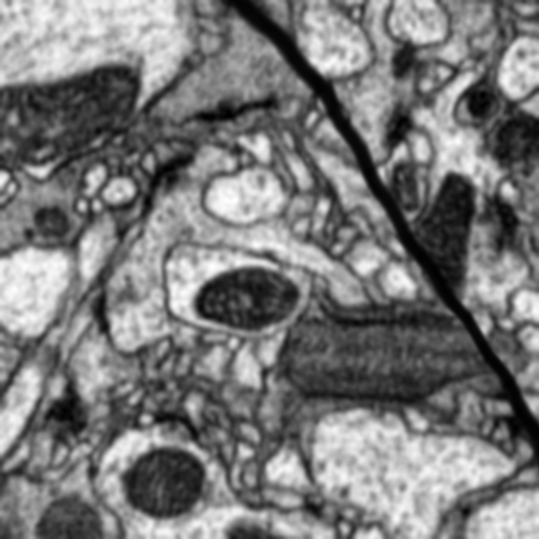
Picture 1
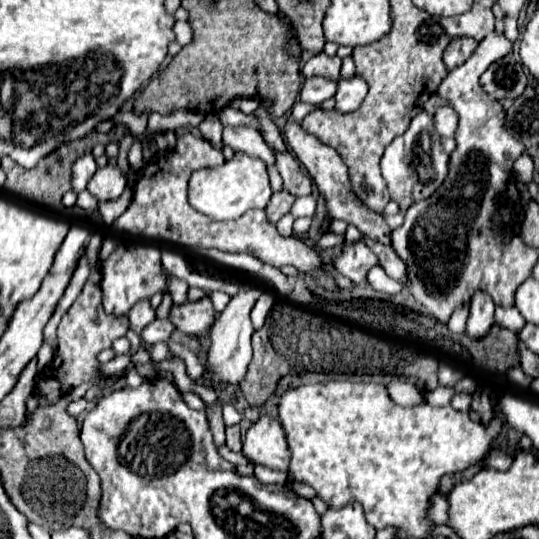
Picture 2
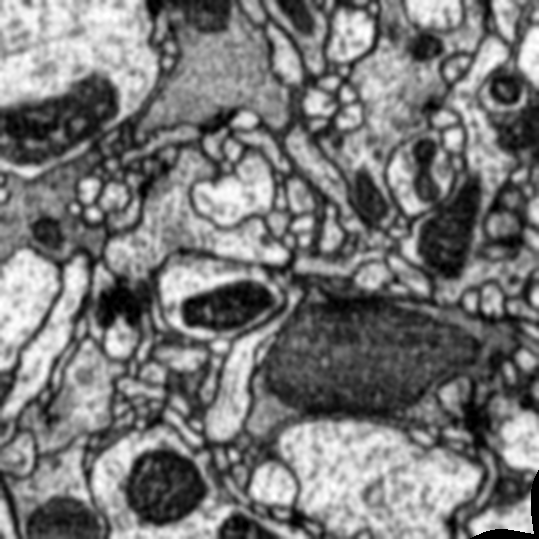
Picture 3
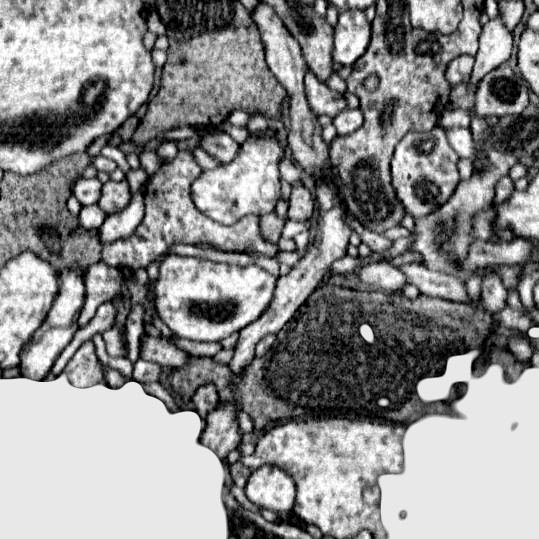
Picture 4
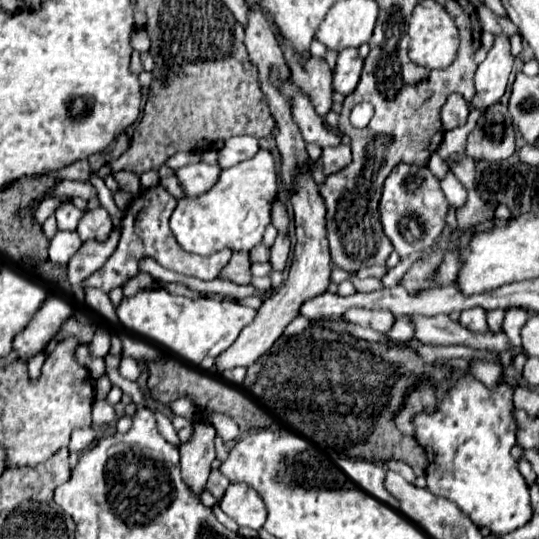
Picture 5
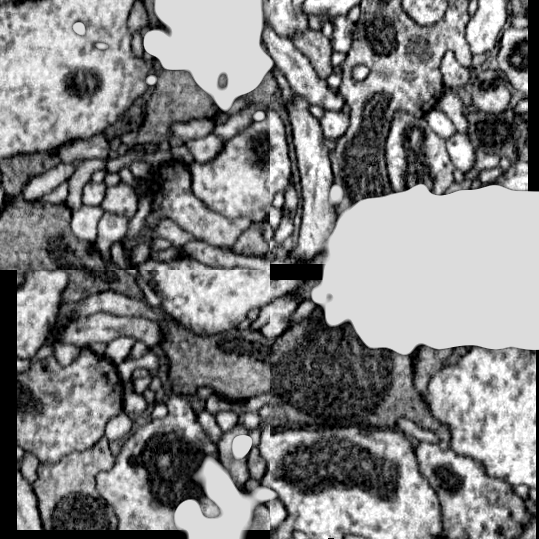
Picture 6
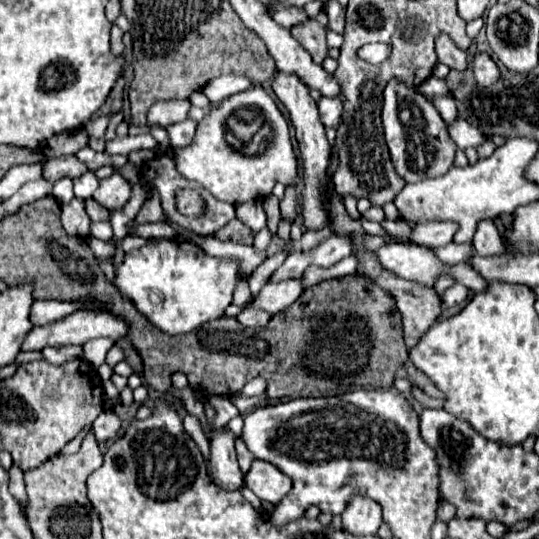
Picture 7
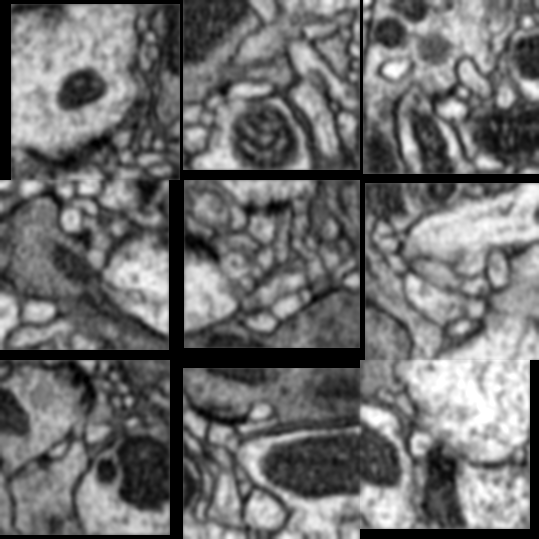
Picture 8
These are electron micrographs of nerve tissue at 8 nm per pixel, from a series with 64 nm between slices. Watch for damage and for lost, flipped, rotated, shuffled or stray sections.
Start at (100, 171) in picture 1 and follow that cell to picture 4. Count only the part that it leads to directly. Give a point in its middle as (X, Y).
(88, 191)

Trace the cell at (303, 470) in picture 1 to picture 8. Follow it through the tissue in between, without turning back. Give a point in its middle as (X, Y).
(262, 514)

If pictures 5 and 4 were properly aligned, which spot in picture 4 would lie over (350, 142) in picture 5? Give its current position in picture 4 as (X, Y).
(360, 108)

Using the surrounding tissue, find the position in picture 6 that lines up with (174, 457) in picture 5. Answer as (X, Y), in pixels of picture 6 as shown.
(211, 440)

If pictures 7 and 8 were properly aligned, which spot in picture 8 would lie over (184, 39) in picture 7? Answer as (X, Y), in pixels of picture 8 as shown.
(206, 44)

